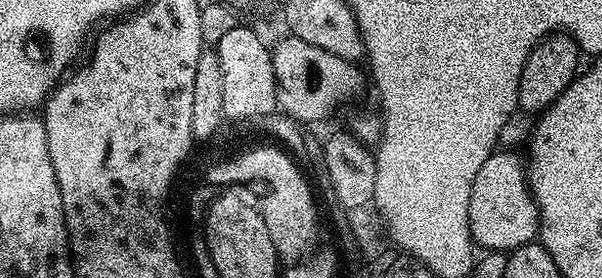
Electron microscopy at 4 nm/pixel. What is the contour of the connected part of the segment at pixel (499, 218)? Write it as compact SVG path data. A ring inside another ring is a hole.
M494 151L479 173L475 173L475 185L471 185L469 202L469 228L474 244L491 251L511 252L525 243L538 238L541 213L529 190L529 176L526 164L513 151Z

